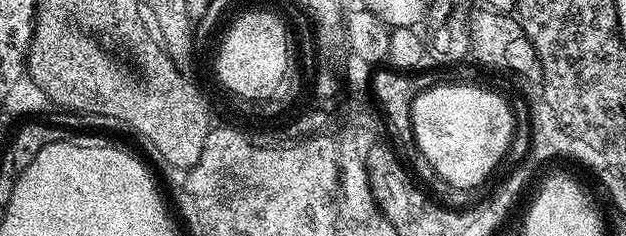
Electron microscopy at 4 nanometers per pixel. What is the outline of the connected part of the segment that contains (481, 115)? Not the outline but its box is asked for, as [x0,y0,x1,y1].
[413,84,512,191]

